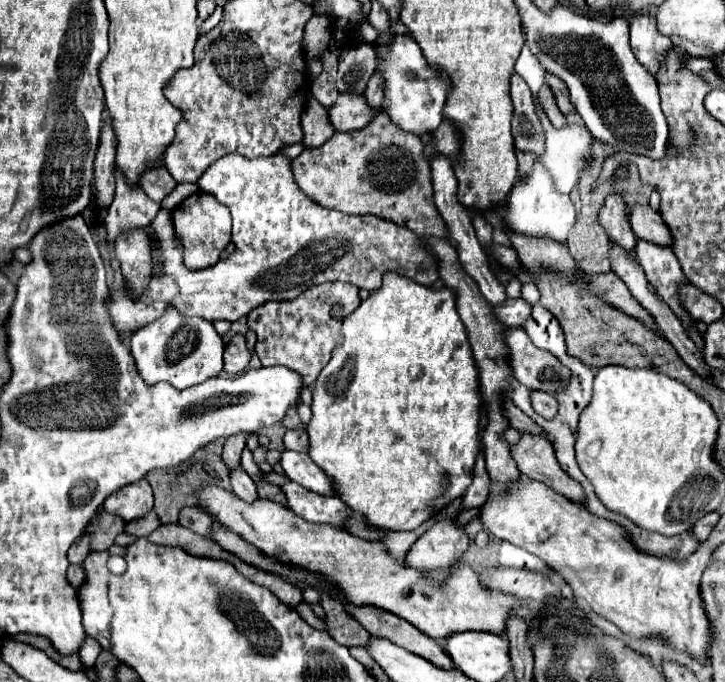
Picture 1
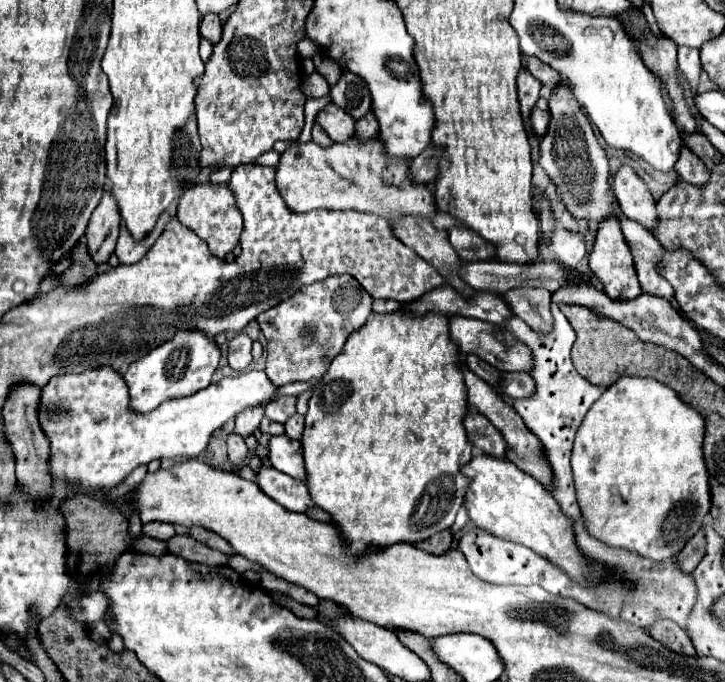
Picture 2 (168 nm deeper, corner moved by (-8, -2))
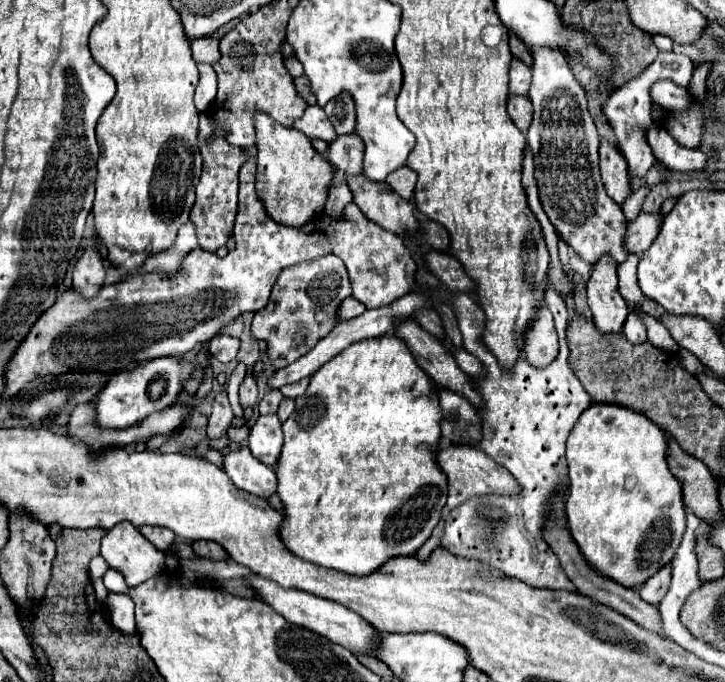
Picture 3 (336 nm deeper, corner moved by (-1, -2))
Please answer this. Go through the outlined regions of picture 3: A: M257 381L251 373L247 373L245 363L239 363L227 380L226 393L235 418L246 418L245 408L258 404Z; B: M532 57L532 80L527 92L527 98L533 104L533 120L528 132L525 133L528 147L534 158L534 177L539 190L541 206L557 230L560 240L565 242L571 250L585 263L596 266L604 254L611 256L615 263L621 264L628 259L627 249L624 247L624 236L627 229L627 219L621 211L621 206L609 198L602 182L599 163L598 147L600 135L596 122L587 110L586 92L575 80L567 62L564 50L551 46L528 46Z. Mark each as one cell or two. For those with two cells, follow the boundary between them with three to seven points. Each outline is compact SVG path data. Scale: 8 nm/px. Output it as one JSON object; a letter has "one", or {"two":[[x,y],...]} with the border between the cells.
{"A":{"two":[[247,374],[240,382],[237,393],[240,405],[244,408]]},"B":"one"}

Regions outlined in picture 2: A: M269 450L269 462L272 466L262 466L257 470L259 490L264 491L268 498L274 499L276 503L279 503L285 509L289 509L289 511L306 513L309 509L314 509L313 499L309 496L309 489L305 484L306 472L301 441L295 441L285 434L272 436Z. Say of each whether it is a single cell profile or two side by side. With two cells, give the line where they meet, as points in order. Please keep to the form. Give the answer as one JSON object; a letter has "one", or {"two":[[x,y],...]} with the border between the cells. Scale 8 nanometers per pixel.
{"A":{"two":[[271,467],[273,466],[277,470],[304,482]]}}

